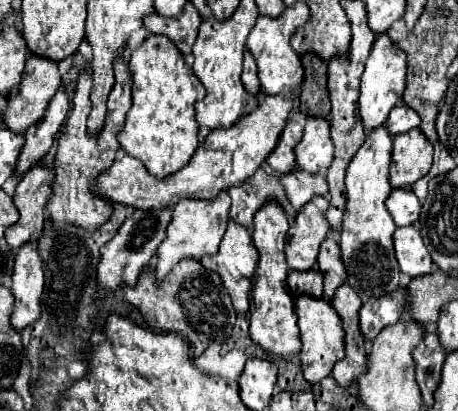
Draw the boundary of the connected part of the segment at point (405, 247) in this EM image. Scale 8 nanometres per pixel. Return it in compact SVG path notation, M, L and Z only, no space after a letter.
M415 226L397 228L393 234L393 242L395 242L395 254L401 272L415 278L415 276L429 274L433 270L433 260L423 244L421 232Z

